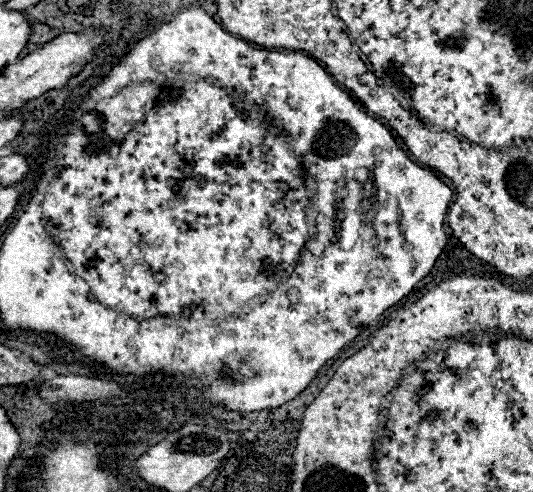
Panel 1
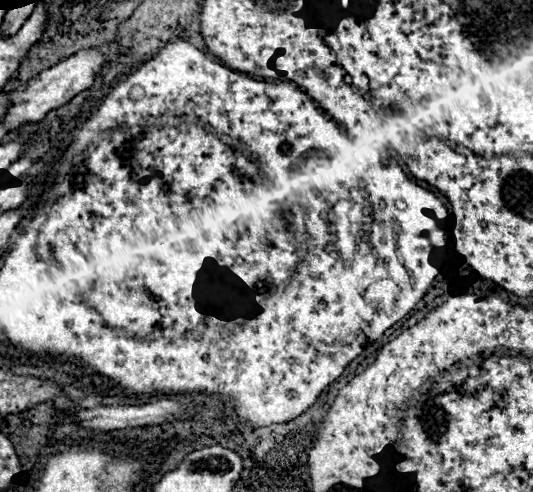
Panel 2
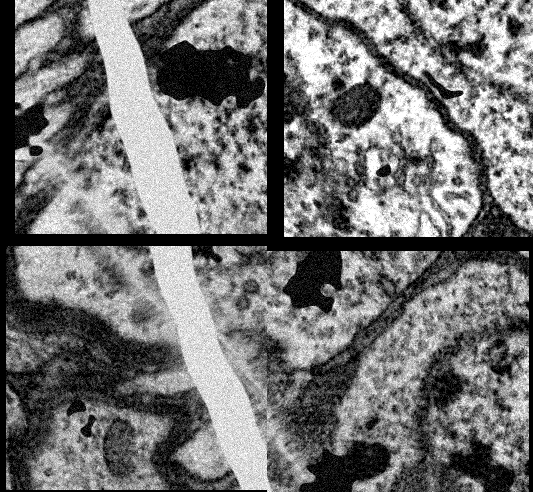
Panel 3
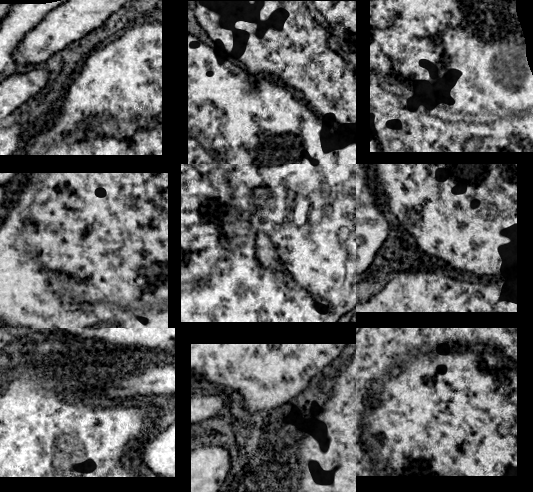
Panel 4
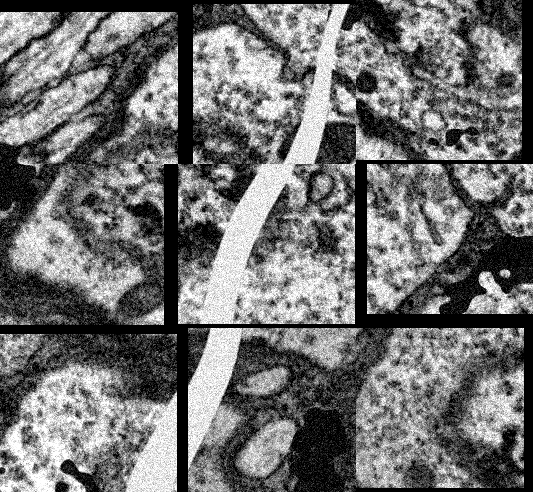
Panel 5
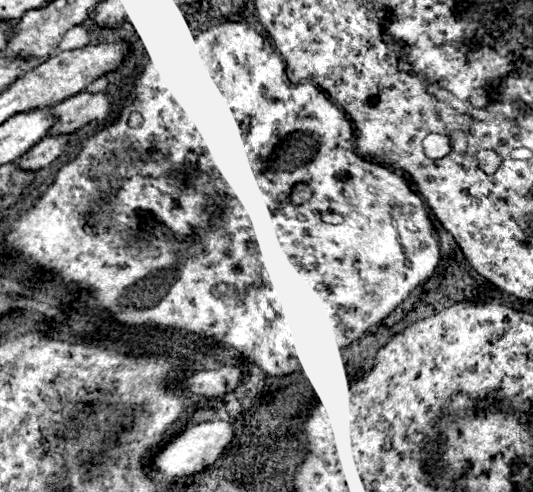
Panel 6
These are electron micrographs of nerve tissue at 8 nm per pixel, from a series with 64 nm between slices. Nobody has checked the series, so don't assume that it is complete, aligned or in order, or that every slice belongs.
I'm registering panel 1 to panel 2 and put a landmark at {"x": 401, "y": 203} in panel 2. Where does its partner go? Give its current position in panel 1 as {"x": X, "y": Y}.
{"x": 404, "y": 187}

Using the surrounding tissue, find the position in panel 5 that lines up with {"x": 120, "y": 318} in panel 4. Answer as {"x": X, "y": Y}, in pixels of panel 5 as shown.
{"x": 153, "y": 288}

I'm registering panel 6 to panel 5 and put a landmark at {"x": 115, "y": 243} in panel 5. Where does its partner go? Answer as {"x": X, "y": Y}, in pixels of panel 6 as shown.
{"x": 109, "y": 244}

